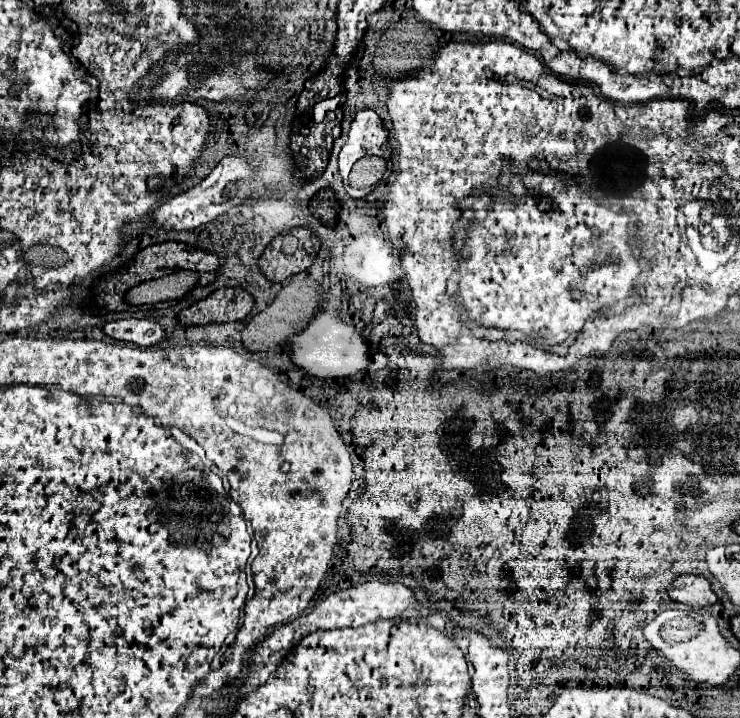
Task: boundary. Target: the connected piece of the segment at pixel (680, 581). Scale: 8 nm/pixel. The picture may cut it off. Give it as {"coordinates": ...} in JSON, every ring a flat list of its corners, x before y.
{"coordinates":[[692,574,678,576,670,584,668,594,672,600,682,602,682,604,690,604,694,608,712,606,718,602,718,596,714,594,710,582,704,576,692,576]]}

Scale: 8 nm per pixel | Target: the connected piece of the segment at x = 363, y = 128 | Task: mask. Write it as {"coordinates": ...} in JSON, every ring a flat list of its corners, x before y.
{"coordinates":[[360,110,352,120,350,134,346,144,340,150,340,174,348,180,348,174,356,160,368,154,384,156,384,148,388,142,388,130,382,124,382,118,374,110]]}

